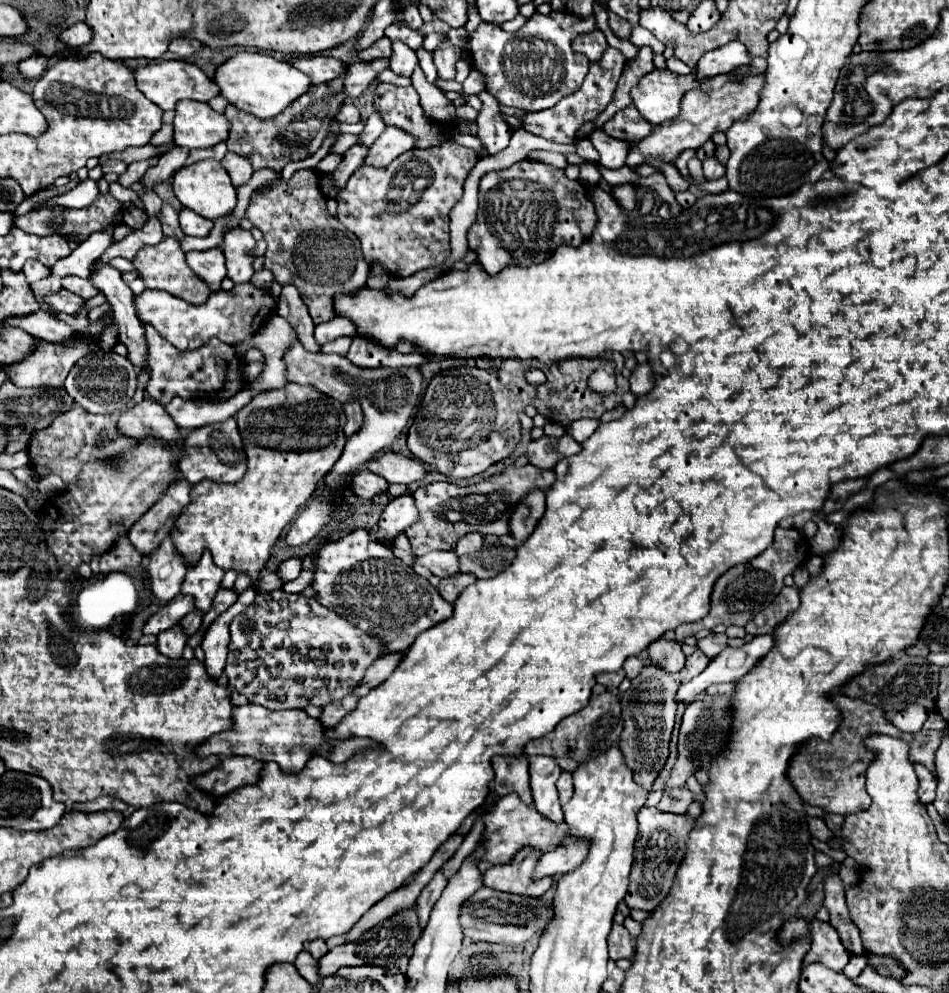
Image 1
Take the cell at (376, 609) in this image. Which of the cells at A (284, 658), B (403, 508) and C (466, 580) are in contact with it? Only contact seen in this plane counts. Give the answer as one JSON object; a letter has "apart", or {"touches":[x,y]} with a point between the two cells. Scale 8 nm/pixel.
{"A":{"touches":[351,623]},"B":{"touches":[381,540]},"C":{"touches":[443,597]}}

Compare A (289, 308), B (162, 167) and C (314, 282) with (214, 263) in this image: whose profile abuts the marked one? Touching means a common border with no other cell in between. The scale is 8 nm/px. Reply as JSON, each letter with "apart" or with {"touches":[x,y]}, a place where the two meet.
{"A":"apart","B":"apart","C":"apart"}

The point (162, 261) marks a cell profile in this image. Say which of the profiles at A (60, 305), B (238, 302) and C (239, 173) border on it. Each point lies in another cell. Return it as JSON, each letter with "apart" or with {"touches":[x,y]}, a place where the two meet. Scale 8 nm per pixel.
{"A":"apart","B":{"touches":[180,297]},"C":"apart"}

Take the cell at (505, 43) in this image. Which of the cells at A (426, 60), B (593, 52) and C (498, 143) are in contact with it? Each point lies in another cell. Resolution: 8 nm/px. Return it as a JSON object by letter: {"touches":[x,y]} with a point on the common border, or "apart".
{"A":"apart","B":{"touches":[577,51]},"C":{"touches":[493,97]}}

